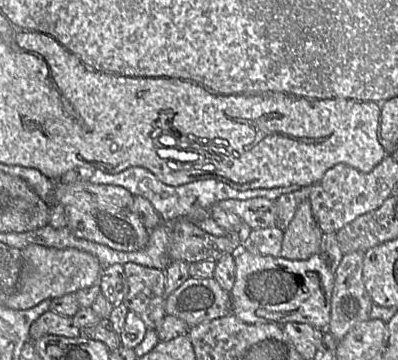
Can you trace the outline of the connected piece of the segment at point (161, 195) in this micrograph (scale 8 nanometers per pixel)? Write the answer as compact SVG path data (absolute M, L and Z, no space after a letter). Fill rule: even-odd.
M143 167L127 168L117 174L96 170L89 181L95 184L121 186L133 196L140 196L147 199L159 214L161 222L172 222L179 218L187 218L191 221L204 220L209 216L209 211L220 201L230 199L246 200L256 197L275 201L281 195L303 187L299 185L289 185L278 188L238 190L215 179L198 180L181 186L169 186L161 182L152 172Z

